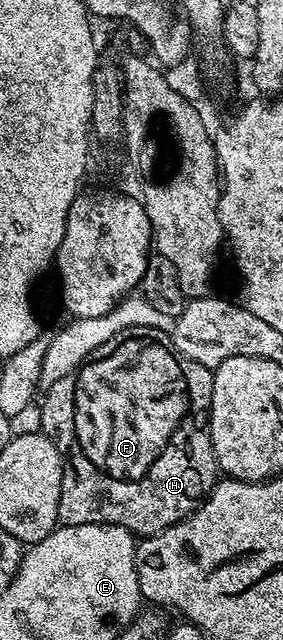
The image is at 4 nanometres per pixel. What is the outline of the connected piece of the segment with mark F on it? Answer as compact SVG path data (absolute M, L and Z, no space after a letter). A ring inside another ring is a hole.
M148 327L121 329L121 334L127 337L127 345L113 355L113 366L103 363L99 365L103 373L97 369L95 373L93 369L83 373L83 379L87 377L83 393L89 393L85 393L85 397L81 393L79 407L105 407L109 411L109 421L91 429L89 439L95 439L95 445L87 449L89 457L109 467L115 475L121 475L121 485L141 483L147 477L151 479L151 471L161 459L153 457L153 453L165 441L171 427L191 427L191 385L183 369L191 359L175 348L172 338L169 341L159 339L162 332ZM107 379L111 379L111 383L115 381L115 387L99 387L99 381L105 385Z

